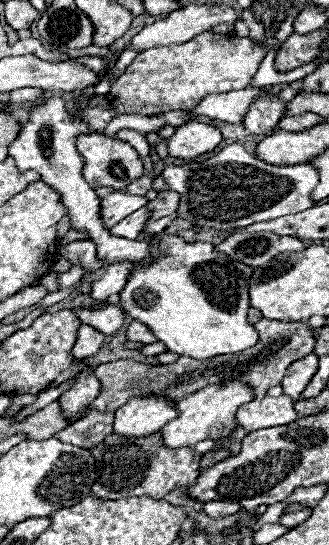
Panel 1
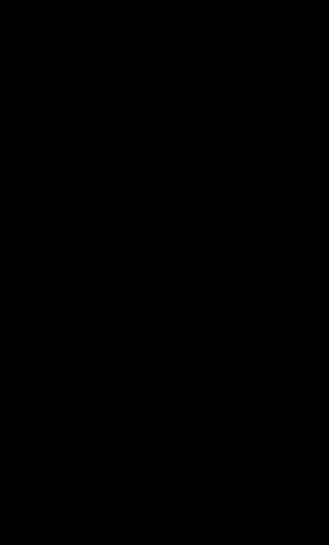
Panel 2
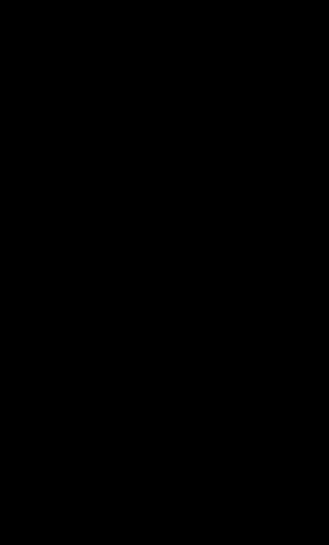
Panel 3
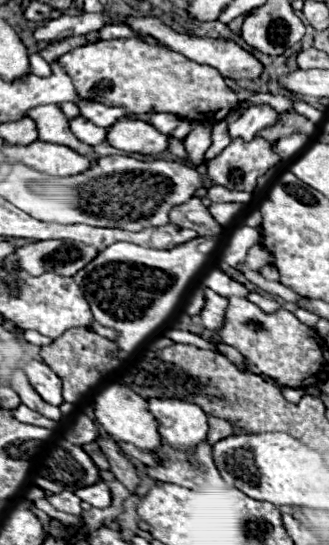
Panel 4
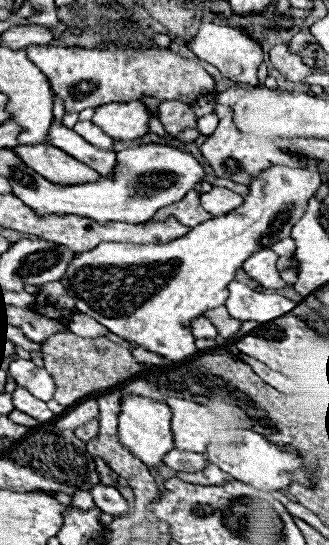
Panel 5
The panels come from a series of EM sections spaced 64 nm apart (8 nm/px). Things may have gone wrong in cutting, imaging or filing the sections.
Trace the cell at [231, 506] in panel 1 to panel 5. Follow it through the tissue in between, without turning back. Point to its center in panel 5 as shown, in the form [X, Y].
[108, 500]

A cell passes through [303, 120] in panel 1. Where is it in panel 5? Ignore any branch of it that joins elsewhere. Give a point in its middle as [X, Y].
[5, 136]

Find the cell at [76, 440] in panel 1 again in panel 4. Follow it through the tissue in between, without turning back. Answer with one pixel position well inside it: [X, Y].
[219, 429]

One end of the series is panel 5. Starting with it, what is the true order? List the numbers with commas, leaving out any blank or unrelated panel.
5, 4, 1

